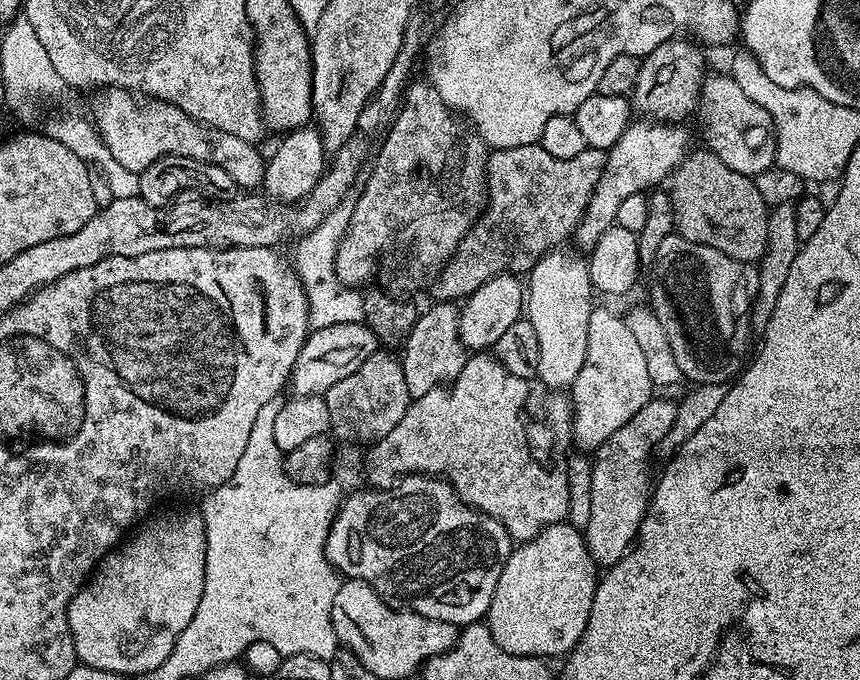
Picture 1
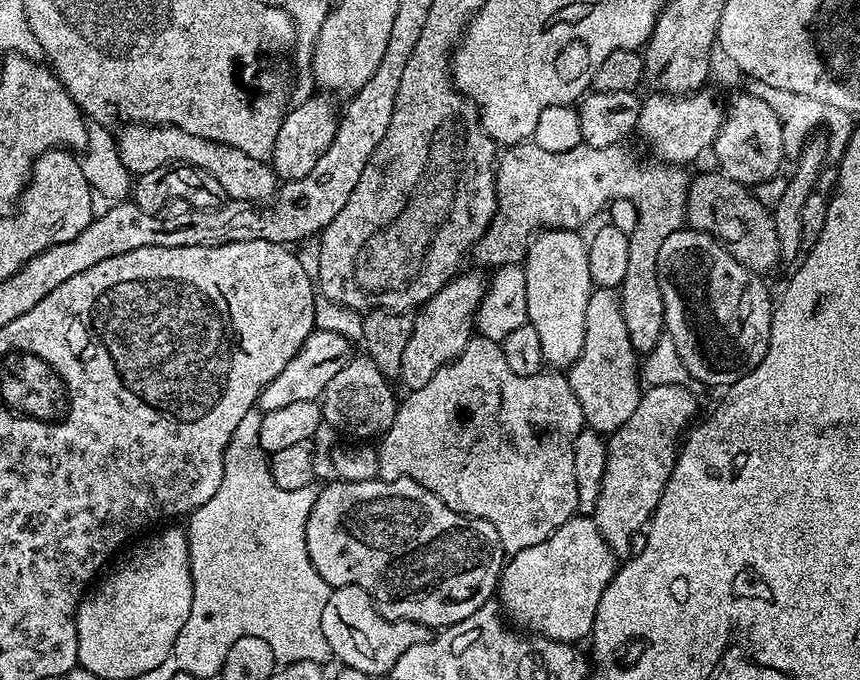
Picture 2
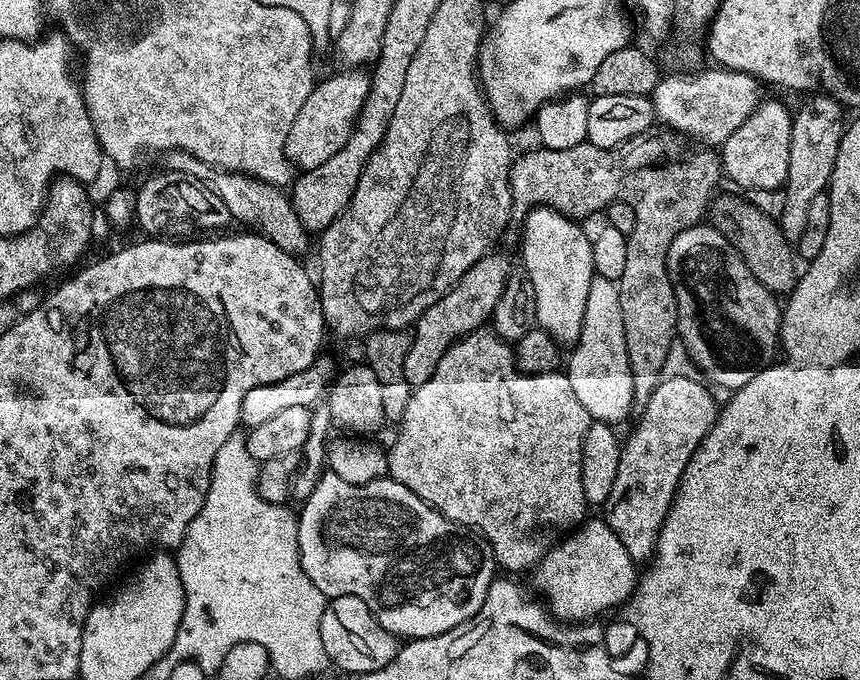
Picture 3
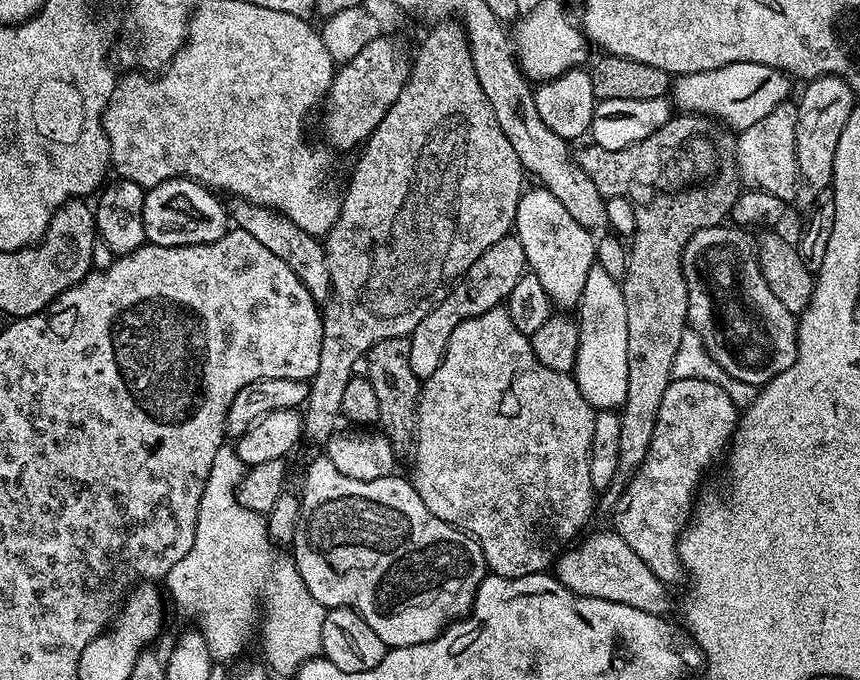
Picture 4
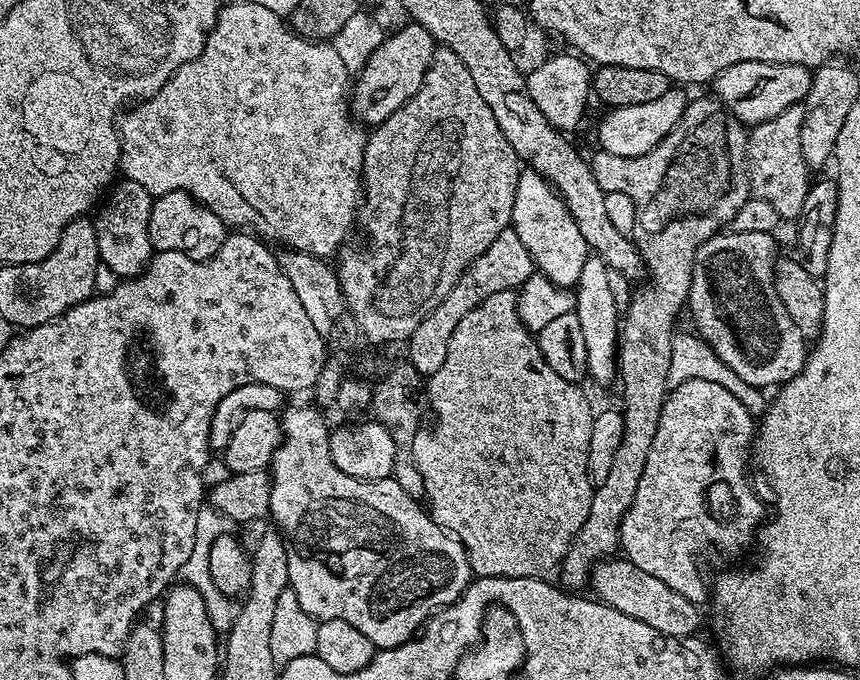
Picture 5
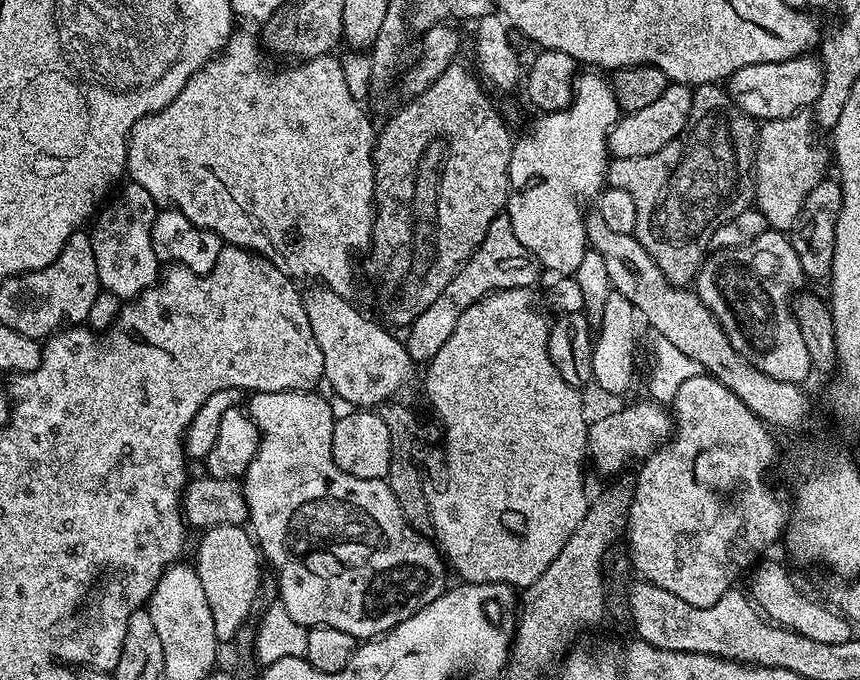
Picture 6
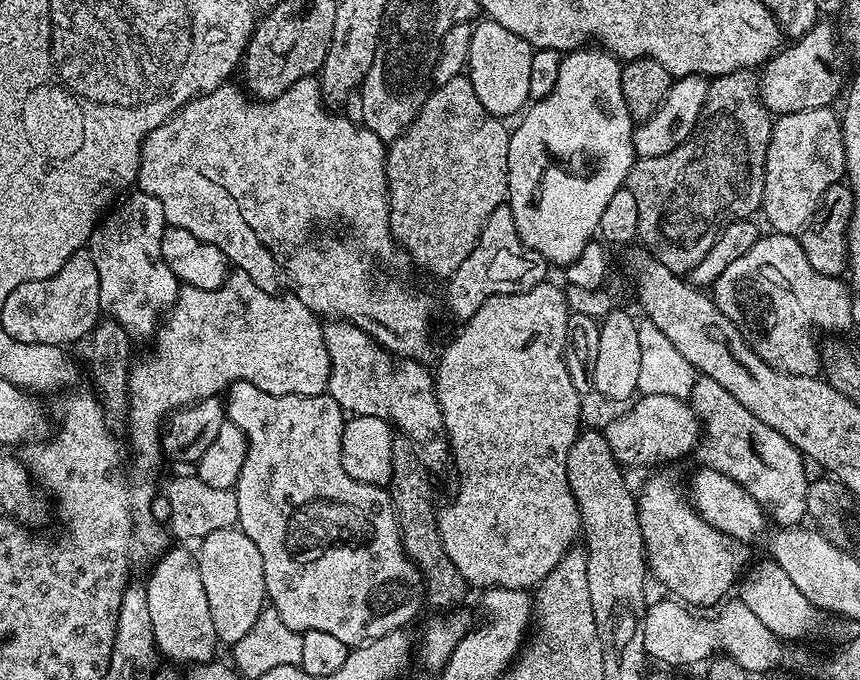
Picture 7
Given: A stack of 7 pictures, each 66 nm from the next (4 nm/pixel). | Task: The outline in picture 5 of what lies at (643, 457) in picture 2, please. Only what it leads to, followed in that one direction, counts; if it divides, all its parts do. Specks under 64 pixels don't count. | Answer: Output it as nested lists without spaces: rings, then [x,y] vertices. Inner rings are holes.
[[[702,380],[684,381],[675,385],[669,391],[660,411],[658,430],[654,434],[654,442],[650,442],[650,454],[646,454],[646,466],[642,466],[642,479],[638,481],[638,490],[634,490],[634,502],[630,502],[630,510],[626,510],[626,514],[622,518],[619,547],[628,561],[647,574],[652,574],[655,578],[661,579],[671,590],[682,594],[683,598],[697,606],[703,605],[703,600],[705,603],[710,596],[710,580],[704,577],[704,572],[700,569],[704,564],[704,556],[710,555],[711,552],[717,552],[724,560],[734,559],[739,552],[746,551],[751,544],[753,547],[754,541],[766,520],[764,504],[760,501],[759,494],[752,489],[751,482],[748,481],[748,464],[750,468],[750,453],[756,429],[757,425],[754,423],[753,415],[748,412],[746,406],[740,403],[738,398],[734,398],[734,395],[726,390],[725,386],[718,386],[715,382]]]

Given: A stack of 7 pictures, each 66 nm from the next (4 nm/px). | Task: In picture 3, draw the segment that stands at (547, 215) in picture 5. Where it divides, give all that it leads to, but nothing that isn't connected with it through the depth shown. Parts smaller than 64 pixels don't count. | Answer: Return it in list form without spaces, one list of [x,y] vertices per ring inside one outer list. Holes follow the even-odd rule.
[[[537,206],[524,220],[523,271],[534,286],[536,324],[545,328],[561,346],[575,345],[582,330],[582,314],[586,308],[586,294],[594,271],[592,240],[563,212]]]

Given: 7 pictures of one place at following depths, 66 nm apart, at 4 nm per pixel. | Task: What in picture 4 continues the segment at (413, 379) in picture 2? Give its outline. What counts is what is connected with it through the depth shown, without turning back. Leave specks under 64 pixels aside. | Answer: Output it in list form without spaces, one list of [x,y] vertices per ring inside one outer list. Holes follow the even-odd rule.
[[[515,234],[503,236],[498,242],[494,242],[494,246],[490,246],[490,250],[486,250],[486,254],[482,254],[482,258],[478,258],[478,262],[474,262],[474,266],[470,266],[470,270],[466,270],[466,274],[452,285],[447,298],[432,308],[430,314],[426,314],[422,322],[418,322],[412,335],[407,337],[410,346],[410,370],[422,382],[428,380],[430,374],[434,374],[434,370],[438,370],[442,362],[446,342],[450,342],[454,326],[458,326],[458,322],[466,322],[466,318],[484,314],[486,310],[499,307],[501,302],[507,301],[514,286],[518,286],[520,279],[525,276],[527,268],[528,259],[524,247]]]

